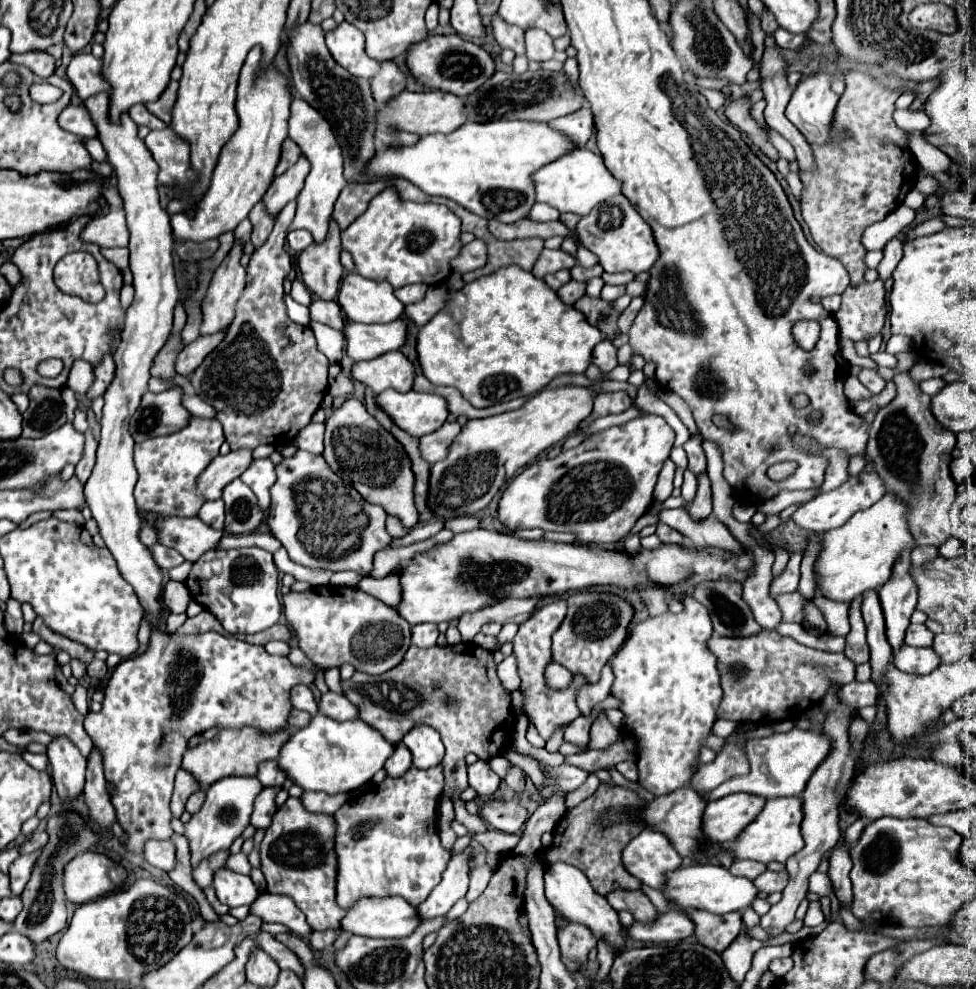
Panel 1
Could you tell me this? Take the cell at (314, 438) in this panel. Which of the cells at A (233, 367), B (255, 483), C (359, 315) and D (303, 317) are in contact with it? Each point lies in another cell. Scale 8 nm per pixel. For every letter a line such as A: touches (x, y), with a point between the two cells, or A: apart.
A: touches (300, 429)
B: apart
C: apart
D: apart

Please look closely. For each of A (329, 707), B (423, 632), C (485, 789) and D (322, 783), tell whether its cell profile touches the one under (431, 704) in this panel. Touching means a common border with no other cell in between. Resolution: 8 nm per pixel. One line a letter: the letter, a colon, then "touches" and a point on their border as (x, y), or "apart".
A: touches (352, 704)
B: touches (422, 647)
C: touches (467, 775)
D: touches (377, 729)

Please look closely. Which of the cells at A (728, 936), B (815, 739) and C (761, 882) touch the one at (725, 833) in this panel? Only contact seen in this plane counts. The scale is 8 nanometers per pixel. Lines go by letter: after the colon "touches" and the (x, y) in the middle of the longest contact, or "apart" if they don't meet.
A: apart
B: touches (738, 792)
C: apart

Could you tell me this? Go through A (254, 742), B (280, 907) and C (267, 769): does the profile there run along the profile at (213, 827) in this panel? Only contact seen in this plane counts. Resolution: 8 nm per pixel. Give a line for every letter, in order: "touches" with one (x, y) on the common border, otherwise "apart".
A: touches (230, 776)
B: apart
C: touches (259, 781)

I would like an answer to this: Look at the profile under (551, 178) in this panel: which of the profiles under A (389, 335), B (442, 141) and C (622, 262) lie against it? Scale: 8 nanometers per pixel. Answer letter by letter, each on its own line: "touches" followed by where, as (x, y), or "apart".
A: apart
B: touches (540, 168)
C: touches (600, 203)

